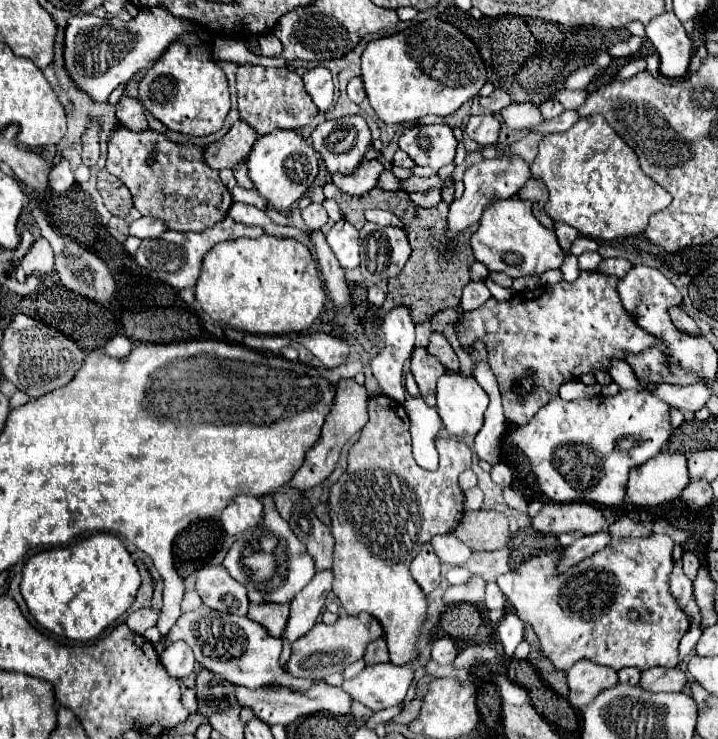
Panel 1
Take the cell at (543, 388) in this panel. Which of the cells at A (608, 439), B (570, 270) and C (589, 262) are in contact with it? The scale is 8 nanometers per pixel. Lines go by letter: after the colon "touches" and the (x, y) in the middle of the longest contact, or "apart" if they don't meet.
A: touches (538, 411)
B: touches (574, 280)
C: touches (588, 270)

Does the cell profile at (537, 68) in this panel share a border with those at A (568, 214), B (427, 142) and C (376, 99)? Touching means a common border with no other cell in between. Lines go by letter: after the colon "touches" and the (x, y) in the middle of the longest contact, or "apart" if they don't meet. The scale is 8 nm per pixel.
A: apart
B: apart
C: touches (478, 53)

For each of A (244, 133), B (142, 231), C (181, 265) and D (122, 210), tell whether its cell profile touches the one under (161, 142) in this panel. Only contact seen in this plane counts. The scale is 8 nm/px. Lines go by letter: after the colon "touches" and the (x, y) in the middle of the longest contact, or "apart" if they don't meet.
A: touches (207, 163)
B: touches (157, 219)
C: touches (197, 231)
D: touches (121, 182)

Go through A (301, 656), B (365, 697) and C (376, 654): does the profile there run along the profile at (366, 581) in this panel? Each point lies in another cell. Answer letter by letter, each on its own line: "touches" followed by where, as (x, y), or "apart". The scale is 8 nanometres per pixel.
A: touches (368, 615)
B: touches (399, 665)
C: touches (387, 648)

